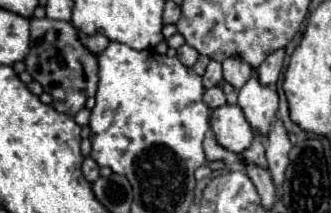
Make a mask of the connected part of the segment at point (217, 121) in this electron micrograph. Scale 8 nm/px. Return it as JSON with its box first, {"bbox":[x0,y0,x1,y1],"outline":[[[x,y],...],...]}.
{"bbox":[211,104,253,152],"outline":[[[225,104],[211,114],[211,128],[215,132],[215,140],[231,150],[231,152],[243,152],[251,146],[253,142],[253,130],[249,122],[245,120],[243,112],[239,106]]]}

